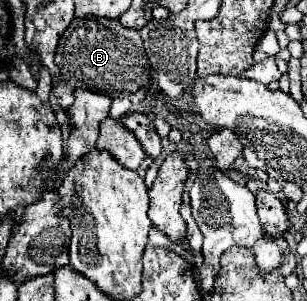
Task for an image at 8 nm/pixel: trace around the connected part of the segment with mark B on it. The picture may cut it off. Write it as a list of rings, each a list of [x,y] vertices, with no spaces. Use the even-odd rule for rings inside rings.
[[[75,17],[67,31],[61,35],[57,49],[55,49],[55,65],[59,67],[59,79],[53,81],[53,95],[57,103],[63,109],[69,109],[73,103],[73,91],[83,89],[83,91],[97,91],[99,95],[105,95],[109,99],[117,97],[129,97],[133,105],[139,105],[151,85],[153,85],[153,67],[145,55],[143,39],[137,29],[127,29],[123,27],[117,19],[107,19],[107,17]]]

